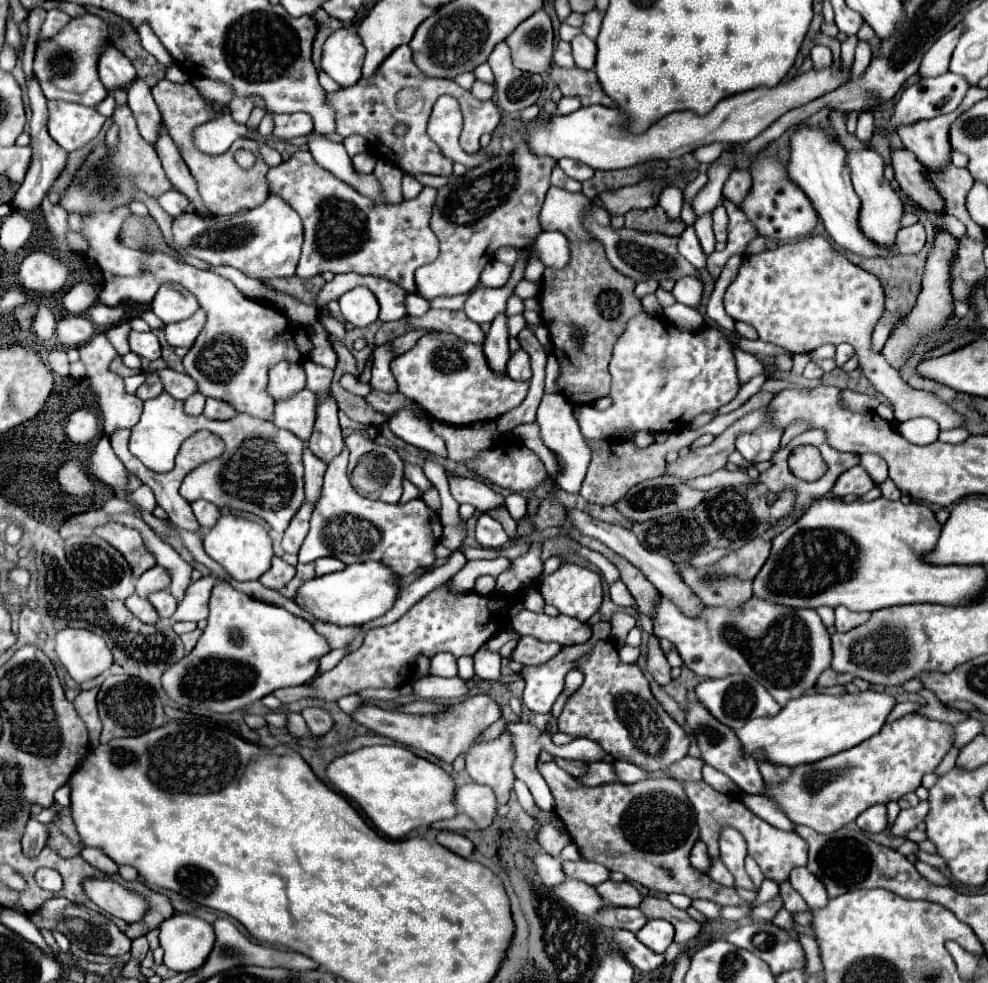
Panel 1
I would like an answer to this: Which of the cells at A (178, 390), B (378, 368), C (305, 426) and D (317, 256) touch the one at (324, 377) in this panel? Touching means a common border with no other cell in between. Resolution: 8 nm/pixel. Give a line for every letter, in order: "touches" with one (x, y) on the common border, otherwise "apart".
A: apart
B: apart
C: touches (311, 391)
D: apart

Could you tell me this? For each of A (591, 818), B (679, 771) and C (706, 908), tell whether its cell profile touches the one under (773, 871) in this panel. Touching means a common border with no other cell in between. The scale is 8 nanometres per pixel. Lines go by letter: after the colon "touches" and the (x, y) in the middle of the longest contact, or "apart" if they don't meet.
A: touches (693, 808)
B: touches (690, 781)
C: apart

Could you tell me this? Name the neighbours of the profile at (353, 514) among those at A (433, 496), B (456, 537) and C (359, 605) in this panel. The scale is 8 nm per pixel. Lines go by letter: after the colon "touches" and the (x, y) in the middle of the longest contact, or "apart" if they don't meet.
A: touches (428, 505)
B: touches (441, 535)
C: touches (378, 561)

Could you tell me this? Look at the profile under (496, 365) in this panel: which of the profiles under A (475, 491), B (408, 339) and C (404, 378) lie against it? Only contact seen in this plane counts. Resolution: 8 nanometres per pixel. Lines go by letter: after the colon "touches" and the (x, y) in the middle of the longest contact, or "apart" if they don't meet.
A: apart
B: apart
C: touches (488, 366)

